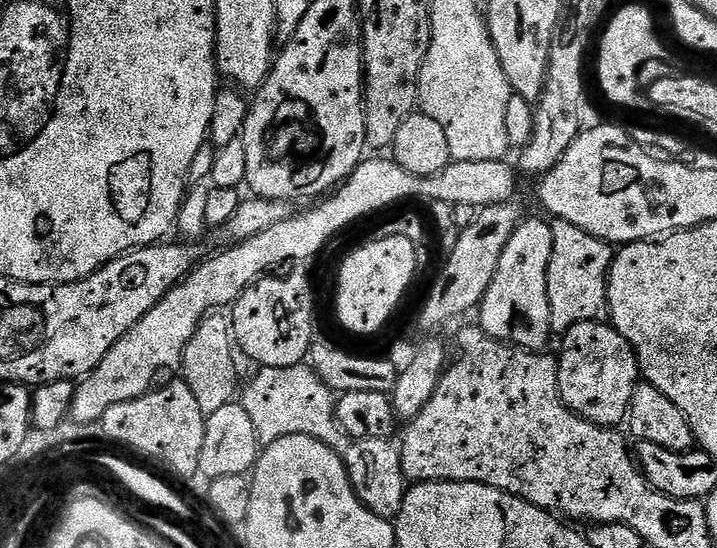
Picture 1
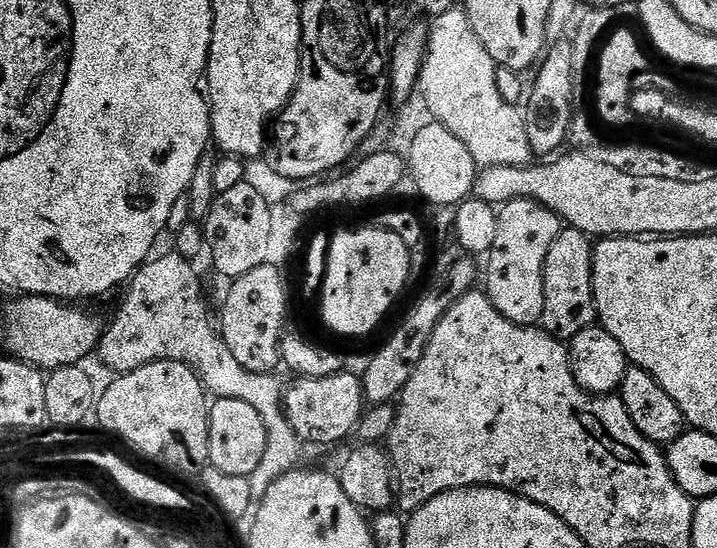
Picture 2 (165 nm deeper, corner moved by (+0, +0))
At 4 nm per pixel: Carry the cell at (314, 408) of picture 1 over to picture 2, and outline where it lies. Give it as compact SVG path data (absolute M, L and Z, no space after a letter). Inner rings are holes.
M160 256L149 259L141 268L136 271L130 283L127 285L128 293L124 296L124 301L120 304L120 309L116 312L116 317L112 320L112 325L103 329L98 345L98 357L112 374L123 374L133 372L147 364L153 364L159 360L181 360L195 370L200 377L204 391L209 397L216 400L237 400L247 402L249 406L254 406L258 414L262 414L262 422L266 426L266 454L262 454L262 462L258 462L258 470L250 474L247 478L250 482L250 494L253 501L259 502L266 498L266 490L282 478L282 474L293 471L300 460L300 455L306 451L305 445L294 434L294 426L286 418L282 407L282 383L279 375L266 372L251 372L246 370L230 354L230 346L218 335L217 325L208 317L208 304L204 301L204 288L200 285L200 276L192 269L192 264L184 256Z

